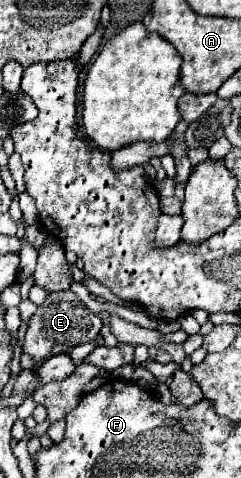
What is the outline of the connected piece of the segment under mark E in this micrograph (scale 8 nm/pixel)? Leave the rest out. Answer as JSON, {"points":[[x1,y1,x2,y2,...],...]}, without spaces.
{"points":[[71,290,51,292,45,304,39,306,29,320,23,352,29,354,35,362,39,362,37,366,41,366,41,362,45,362,49,356,61,354,61,350,67,352,73,346,93,342,97,334,99,334,99,318,91,310,83,308]]}

